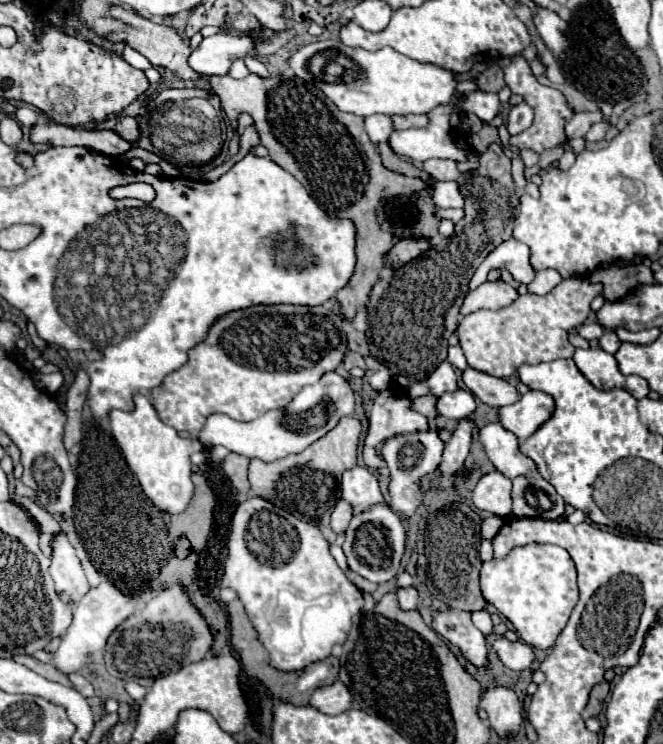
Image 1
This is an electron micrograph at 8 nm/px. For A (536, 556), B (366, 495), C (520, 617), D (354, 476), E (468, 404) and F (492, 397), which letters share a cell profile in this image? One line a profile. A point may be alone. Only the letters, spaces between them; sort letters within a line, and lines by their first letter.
A C
B D
E
F

